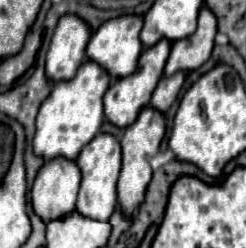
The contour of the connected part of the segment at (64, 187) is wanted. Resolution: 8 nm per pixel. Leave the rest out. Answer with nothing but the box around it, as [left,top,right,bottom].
[31,160,81,220]

